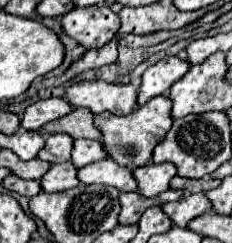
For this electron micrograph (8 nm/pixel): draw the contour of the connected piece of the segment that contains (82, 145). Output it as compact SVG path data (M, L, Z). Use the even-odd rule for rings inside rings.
M75 140L75 148L71 152L71 162L77 168L81 168L81 166L97 162L105 156L107 156L107 152L103 150L103 144L99 140Z

